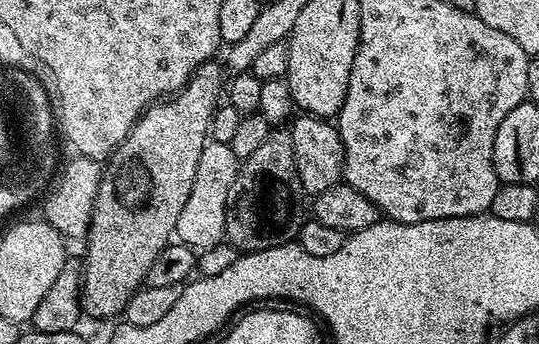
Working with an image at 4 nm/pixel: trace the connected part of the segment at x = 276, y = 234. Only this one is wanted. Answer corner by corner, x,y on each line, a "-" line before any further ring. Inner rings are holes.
292,141
288,147
257,147
245,161
239,162
226,199
227,244
246,254
295,242
305,217
306,194
298,179

